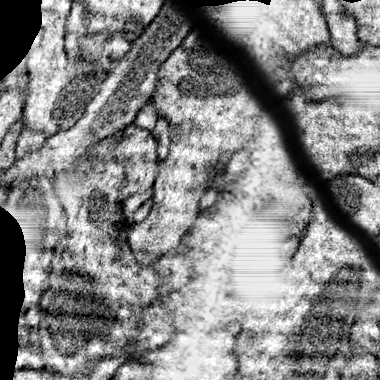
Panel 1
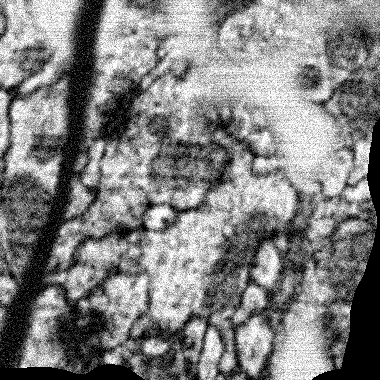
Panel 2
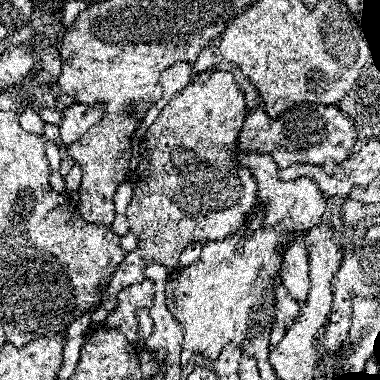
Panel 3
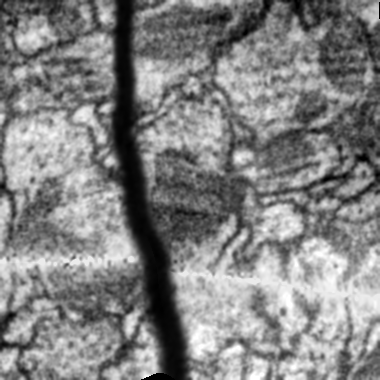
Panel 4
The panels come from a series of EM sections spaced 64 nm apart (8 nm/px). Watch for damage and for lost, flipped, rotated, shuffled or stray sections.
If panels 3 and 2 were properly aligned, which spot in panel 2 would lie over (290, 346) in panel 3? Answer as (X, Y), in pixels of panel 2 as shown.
(252, 320)

